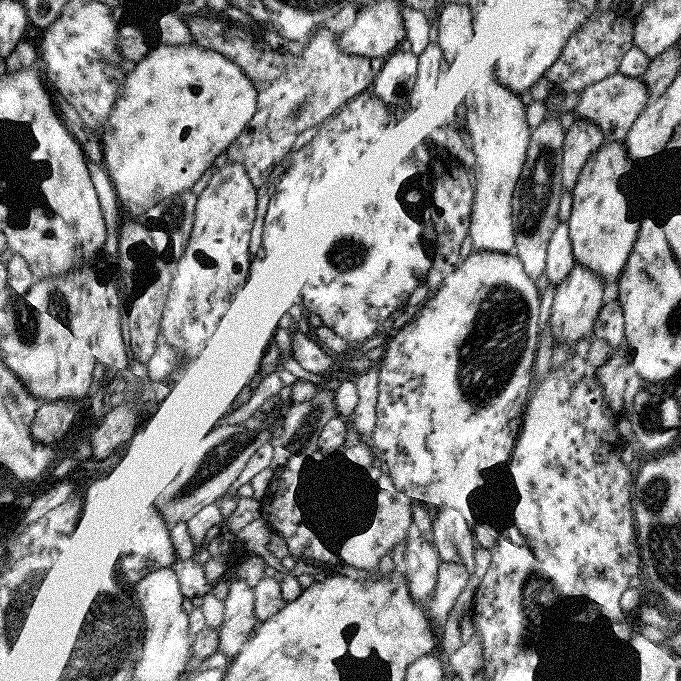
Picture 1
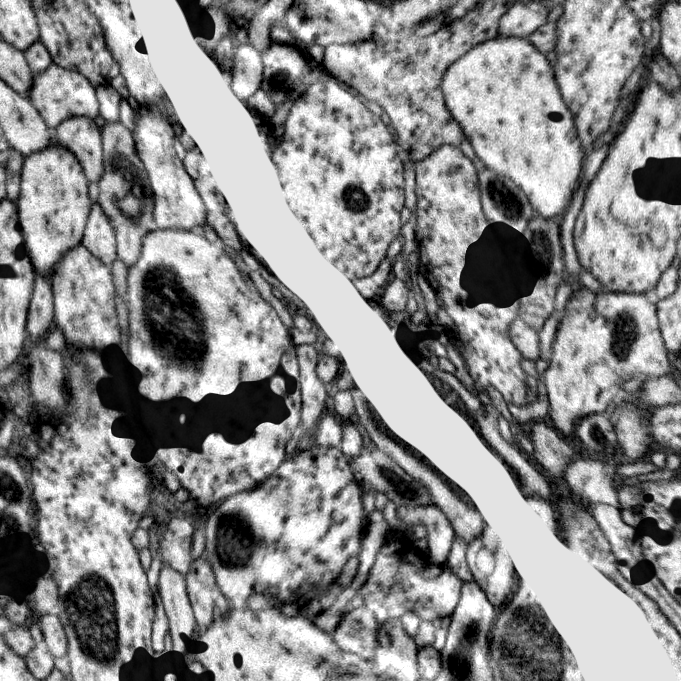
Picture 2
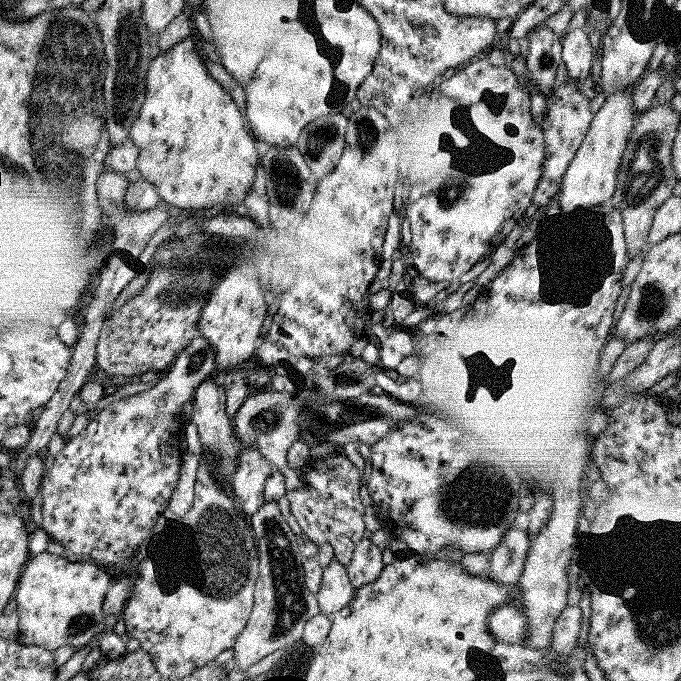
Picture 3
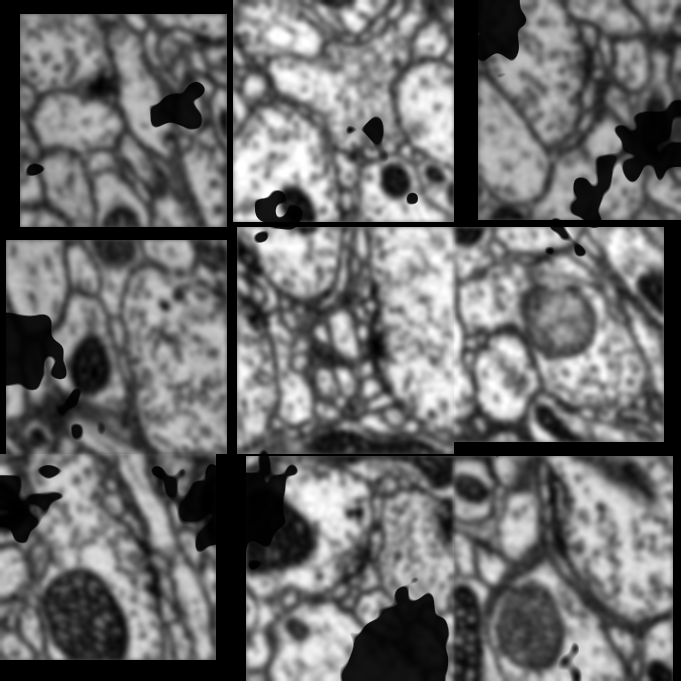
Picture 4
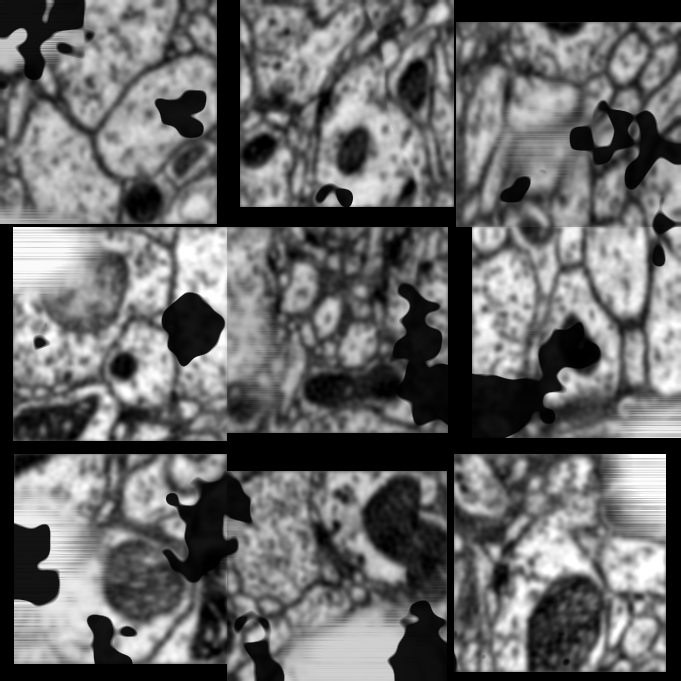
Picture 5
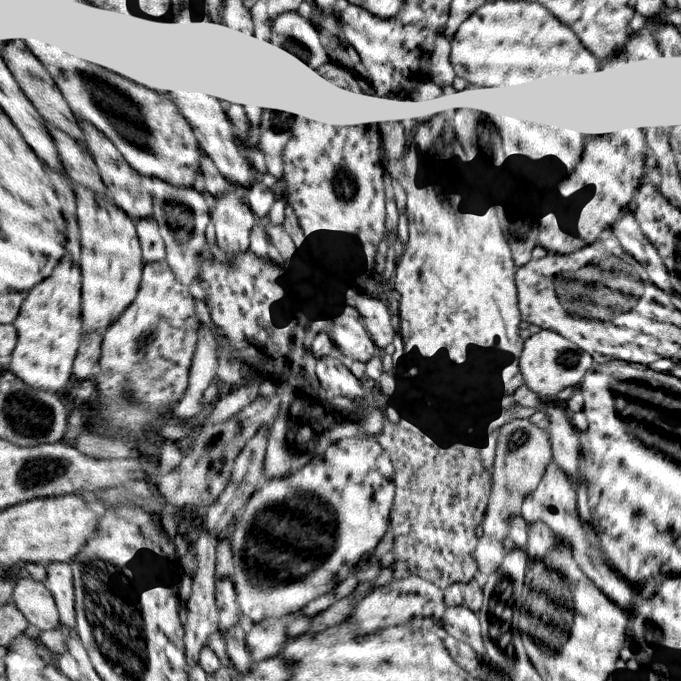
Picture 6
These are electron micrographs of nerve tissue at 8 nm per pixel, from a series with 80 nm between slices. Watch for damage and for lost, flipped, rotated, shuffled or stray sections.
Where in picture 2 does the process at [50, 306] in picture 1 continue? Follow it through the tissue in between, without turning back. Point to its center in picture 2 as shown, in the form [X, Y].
[602, 340]

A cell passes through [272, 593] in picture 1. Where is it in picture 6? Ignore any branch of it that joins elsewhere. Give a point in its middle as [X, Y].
[407, 600]

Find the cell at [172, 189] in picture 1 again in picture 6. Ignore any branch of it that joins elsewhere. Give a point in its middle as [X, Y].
[507, 45]

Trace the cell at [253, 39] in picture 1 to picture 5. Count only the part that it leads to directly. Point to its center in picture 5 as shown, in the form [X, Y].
[293, 62]

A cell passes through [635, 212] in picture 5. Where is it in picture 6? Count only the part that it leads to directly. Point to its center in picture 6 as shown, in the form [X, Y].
[64, 187]

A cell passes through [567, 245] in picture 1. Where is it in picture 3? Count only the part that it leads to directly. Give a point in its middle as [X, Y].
[668, 221]

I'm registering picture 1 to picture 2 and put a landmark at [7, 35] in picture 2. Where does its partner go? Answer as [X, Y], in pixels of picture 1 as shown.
[661, 47]

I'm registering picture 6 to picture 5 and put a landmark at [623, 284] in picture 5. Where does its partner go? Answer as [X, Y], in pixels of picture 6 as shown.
[107, 278]

